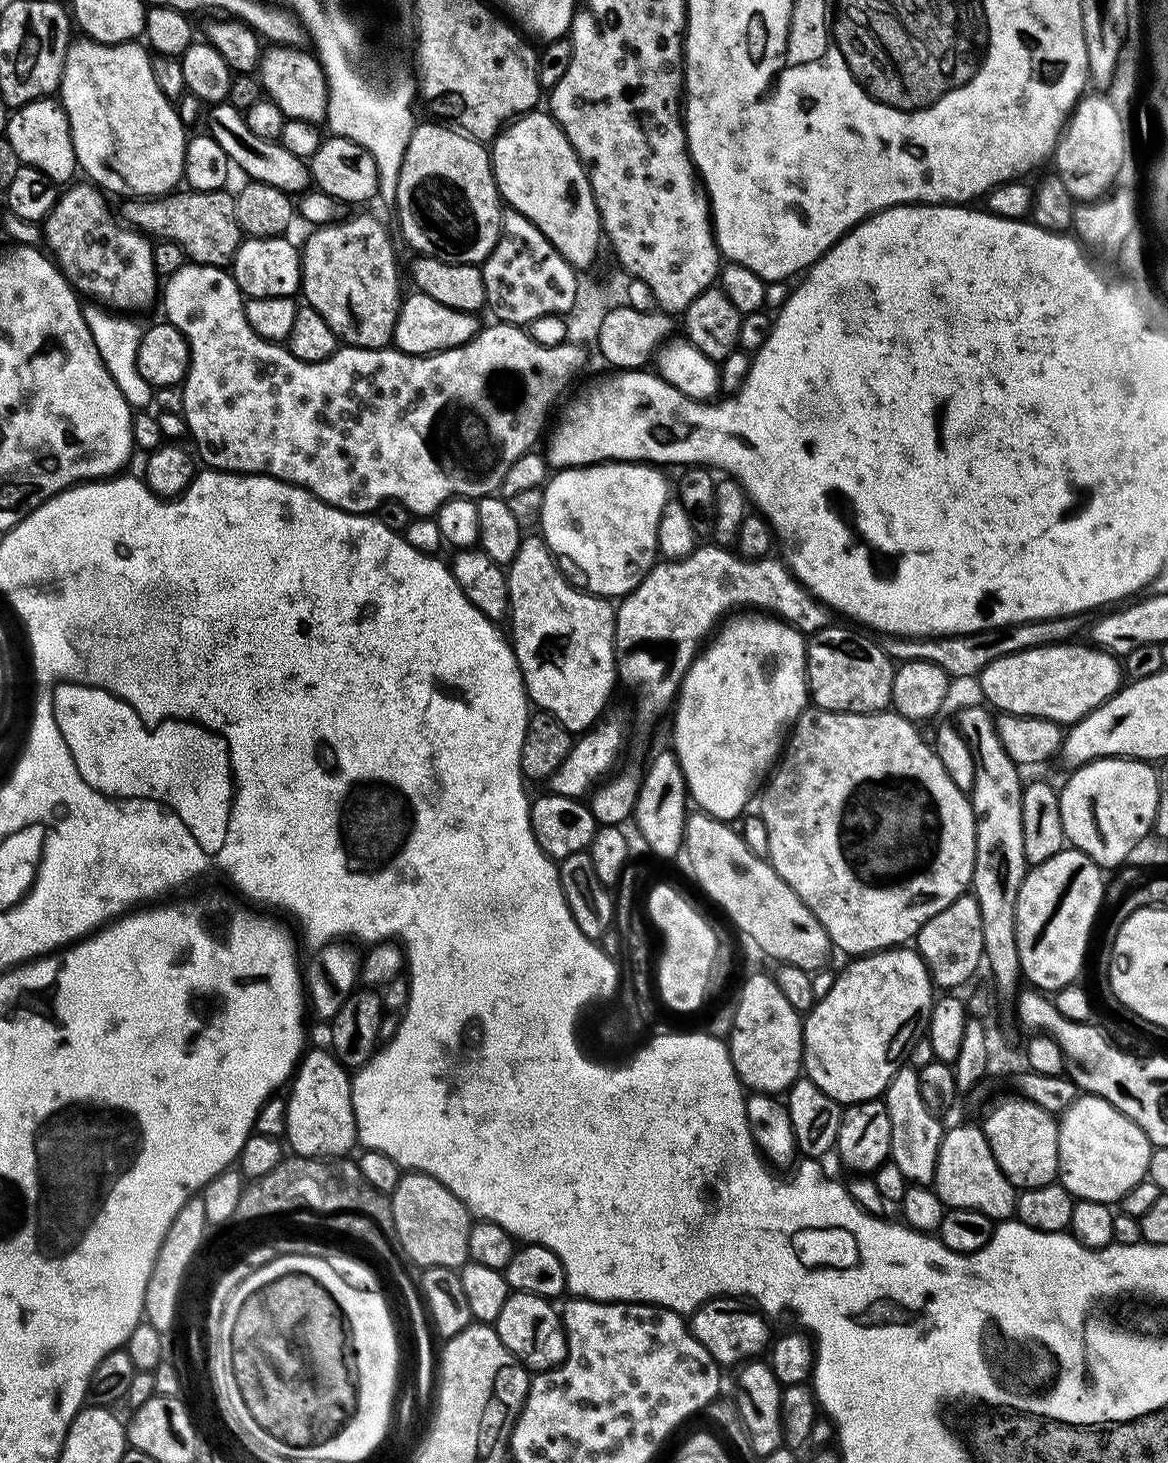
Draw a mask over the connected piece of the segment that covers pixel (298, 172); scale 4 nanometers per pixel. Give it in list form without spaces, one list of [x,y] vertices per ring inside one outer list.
[[[225,102],[223,104],[214,104],[207,109],[206,122],[208,118],[207,135],[213,136],[226,150],[228,159],[232,161],[237,169],[240,168],[248,175],[249,181],[257,180],[266,186],[274,186],[278,190],[289,194],[303,194],[310,188],[310,168],[305,160],[298,158],[298,154],[290,154],[286,146],[274,140],[258,138],[246,126],[242,112],[234,106]]]

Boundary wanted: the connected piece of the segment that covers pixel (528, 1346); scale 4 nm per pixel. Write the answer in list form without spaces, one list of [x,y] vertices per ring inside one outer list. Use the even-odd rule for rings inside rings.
[[[512,1292],[505,1298],[501,1313],[494,1323],[498,1338],[502,1338],[502,1342],[520,1359],[520,1363],[533,1373],[557,1368],[568,1357],[568,1336],[556,1306],[553,1301],[538,1294]]]

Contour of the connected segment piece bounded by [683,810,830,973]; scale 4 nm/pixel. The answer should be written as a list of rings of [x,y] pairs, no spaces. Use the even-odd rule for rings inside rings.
[[[699,810],[684,821],[683,851],[686,856],[688,852],[688,864],[701,890],[741,933],[750,934],[762,946],[765,957],[773,956],[780,964],[793,964],[811,973],[825,967],[830,953],[827,930],[767,859],[753,854],[743,835],[732,827]]]

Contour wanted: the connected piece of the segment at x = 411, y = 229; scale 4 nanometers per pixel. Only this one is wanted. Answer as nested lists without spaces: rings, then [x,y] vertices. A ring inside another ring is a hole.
[[[432,122],[436,124],[420,124],[417,123],[410,134],[410,142],[404,151],[402,158],[402,166],[398,174],[398,190],[396,191],[396,199],[394,207],[400,215],[400,232],[404,235],[404,240],[413,248],[413,253],[421,256],[433,256],[442,262],[450,262],[451,264],[475,264],[483,265],[487,256],[494,250],[494,246],[500,237],[500,217],[502,215],[502,201],[500,199],[500,191],[496,185],[494,178],[494,170],[492,169],[492,157],[489,149],[485,147],[481,141],[469,136],[467,132],[457,130],[455,127],[449,126],[444,122]]]

